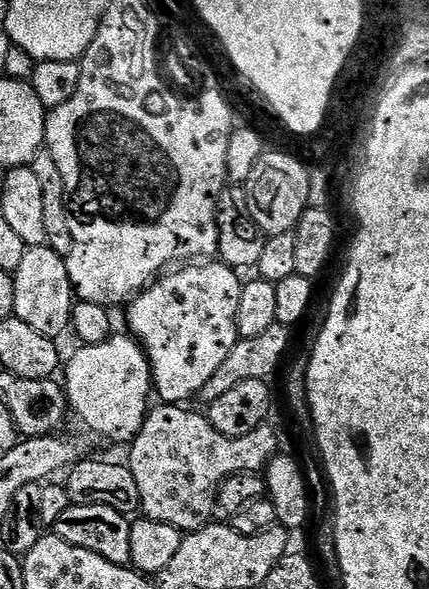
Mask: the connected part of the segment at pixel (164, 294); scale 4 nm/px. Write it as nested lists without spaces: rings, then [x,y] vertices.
[[[183,267],[180,273],[168,272],[166,275],[160,276],[150,287],[143,290],[138,297],[134,298],[126,306],[127,325],[130,336],[134,337],[140,345],[143,346],[144,353],[147,354],[147,361],[151,365],[151,375],[153,378],[153,389],[157,394],[158,400],[168,405],[177,405],[187,403],[192,399],[198,398],[199,393],[205,387],[205,383],[209,383],[209,379],[213,379],[217,367],[221,367],[221,363],[225,363],[225,359],[229,355],[229,351],[233,351],[233,347],[239,341],[240,335],[237,331],[237,303],[241,303],[241,291],[243,290],[243,281],[240,274],[230,267],[218,267],[219,269],[187,269],[191,267]]]

